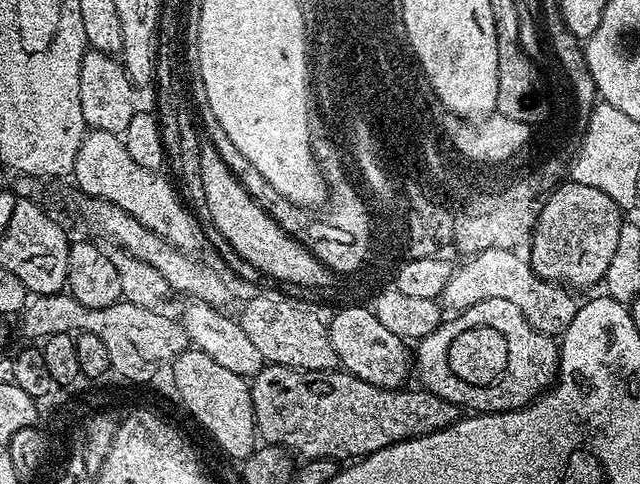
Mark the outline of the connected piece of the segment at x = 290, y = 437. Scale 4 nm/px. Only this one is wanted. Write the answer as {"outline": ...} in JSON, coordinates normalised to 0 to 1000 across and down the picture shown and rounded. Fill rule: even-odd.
{"outline":[[[416,750],[394,781],[391,798],[397,835],[397,882],[402,901],[414,917],[442,921],[472,948],[564,948],[608,919],[698,886],[719,868],[719,847],[713,833],[700,833],[700,824],[689,816],[675,816],[658,800],[641,802],[595,804],[581,791],[569,791],[569,783],[539,767],[473,769],[455,756]]]}

